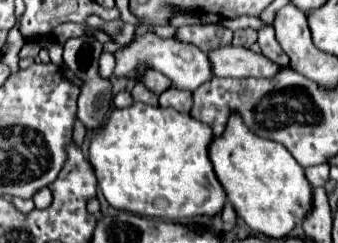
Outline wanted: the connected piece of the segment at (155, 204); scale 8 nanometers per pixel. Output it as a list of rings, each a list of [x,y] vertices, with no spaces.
[[[135,102],[129,108],[113,110],[107,124],[93,136],[89,158],[105,200],[117,210],[127,210],[145,218],[161,218],[171,222],[193,216],[215,218],[217,214],[221,214],[227,196],[209,160],[209,144],[213,142],[213,138],[215,136],[211,134],[211,128],[191,118],[191,114],[183,114],[175,108]]]

